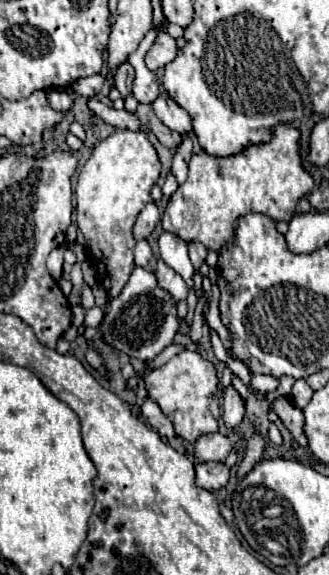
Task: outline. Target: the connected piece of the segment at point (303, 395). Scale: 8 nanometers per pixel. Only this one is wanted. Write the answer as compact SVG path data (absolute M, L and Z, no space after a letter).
M301 378L295 380L293 390L291 390L291 394L289 394L291 402L293 402L297 408L305 408L305 404L309 402L309 396L313 396L311 386L309 386L305 380L301 380Z

